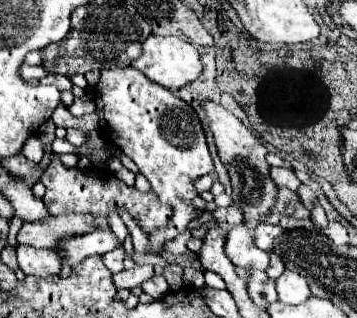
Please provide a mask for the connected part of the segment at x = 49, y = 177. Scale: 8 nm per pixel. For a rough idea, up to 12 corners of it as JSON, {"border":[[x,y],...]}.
{"border":[[56,154],[42,174],[50,214],[90,212],[106,228],[124,206],[144,232],[172,208],[126,186],[108,168],[66,168]]}

